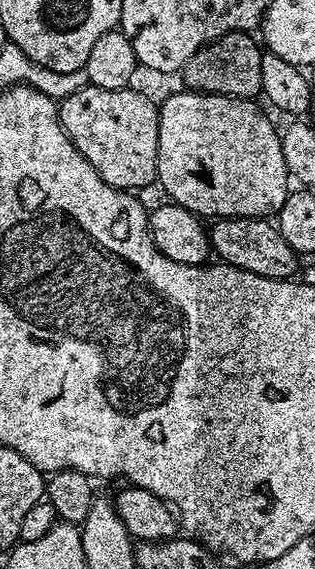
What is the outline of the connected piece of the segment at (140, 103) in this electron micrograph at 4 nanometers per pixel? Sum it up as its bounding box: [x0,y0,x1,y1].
[58,85,158,192]

